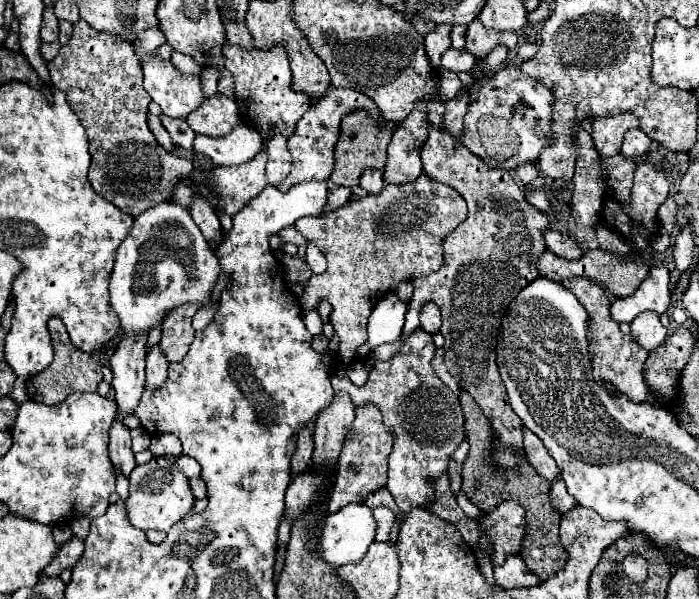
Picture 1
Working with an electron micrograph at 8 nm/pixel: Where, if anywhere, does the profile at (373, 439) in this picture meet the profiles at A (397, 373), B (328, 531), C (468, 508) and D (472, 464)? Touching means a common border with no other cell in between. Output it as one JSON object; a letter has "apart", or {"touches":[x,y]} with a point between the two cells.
{"A":{"touches":[387,429]},"B":{"touches":[345,505]},"C":"apart","D":"apart"}

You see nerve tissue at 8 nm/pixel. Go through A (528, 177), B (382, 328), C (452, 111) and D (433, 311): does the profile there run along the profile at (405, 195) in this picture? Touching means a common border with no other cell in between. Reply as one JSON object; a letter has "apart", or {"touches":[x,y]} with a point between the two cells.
{"A":"apart","B":{"touches":[366,334]},"C":"apart","D":"apart"}

